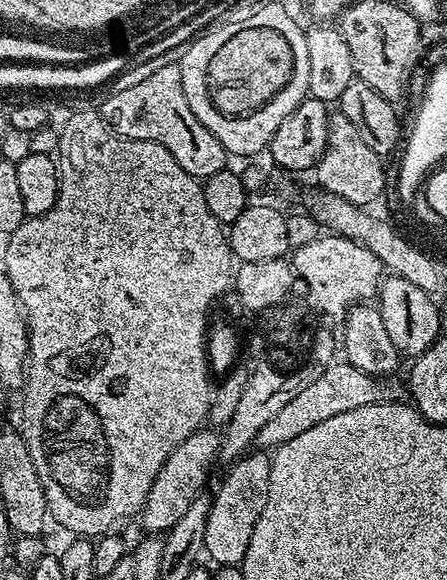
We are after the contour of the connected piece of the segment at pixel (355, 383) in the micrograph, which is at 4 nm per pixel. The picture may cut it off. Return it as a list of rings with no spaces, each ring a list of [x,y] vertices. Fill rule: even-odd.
[[[331,361],[321,368],[318,376],[307,378],[304,389],[288,401],[288,405],[282,406],[276,412],[272,421],[264,424],[260,429],[256,443],[262,449],[277,449],[292,437],[300,437],[300,433],[312,429],[312,425],[320,425],[320,421],[328,421],[328,417],[336,417],[336,413],[348,413],[348,409],[360,409],[364,405],[373,403],[395,402],[398,387],[386,377],[369,375],[362,369],[356,369],[356,365],[345,361]],[[339,362],[339,363],[338,363]]]

